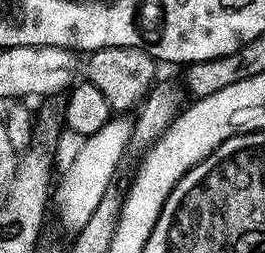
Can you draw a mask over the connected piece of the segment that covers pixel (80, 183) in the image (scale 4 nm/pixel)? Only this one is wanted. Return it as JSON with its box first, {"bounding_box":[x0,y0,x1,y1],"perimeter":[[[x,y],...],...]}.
{"bounding_box":[53,115,133,232],"perimeter":[[[127,115],[112,116],[99,131],[86,136],[73,162],[62,170],[53,191],[53,205],[57,207],[62,225],[75,232],[87,223],[100,198],[106,193],[109,186],[114,184],[113,179],[123,155],[127,153],[130,133],[133,131],[132,118]]]}

